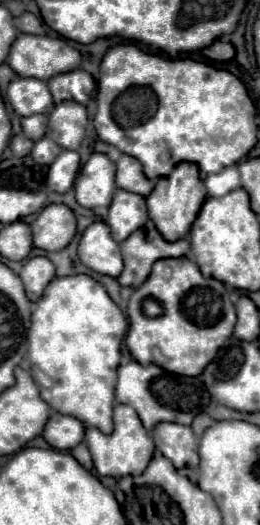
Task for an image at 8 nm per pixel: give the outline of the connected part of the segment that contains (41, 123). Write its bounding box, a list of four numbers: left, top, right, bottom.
[21,114,47,142]

